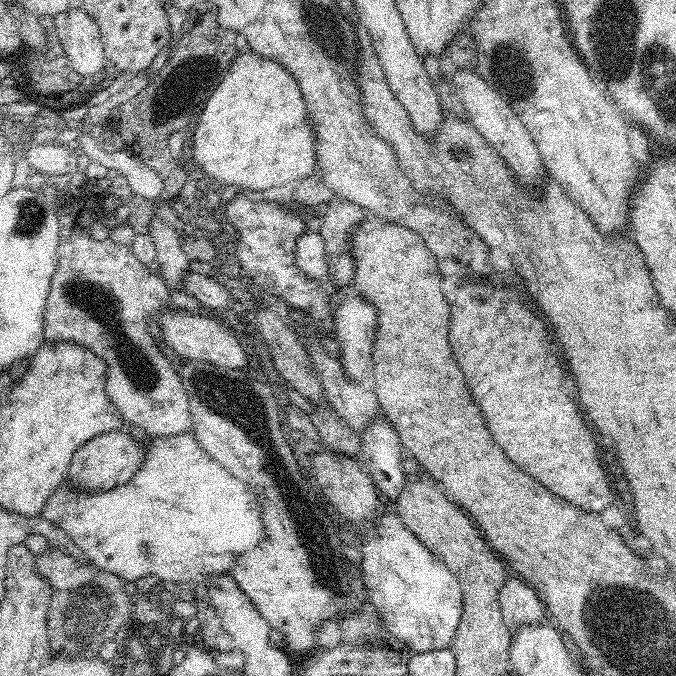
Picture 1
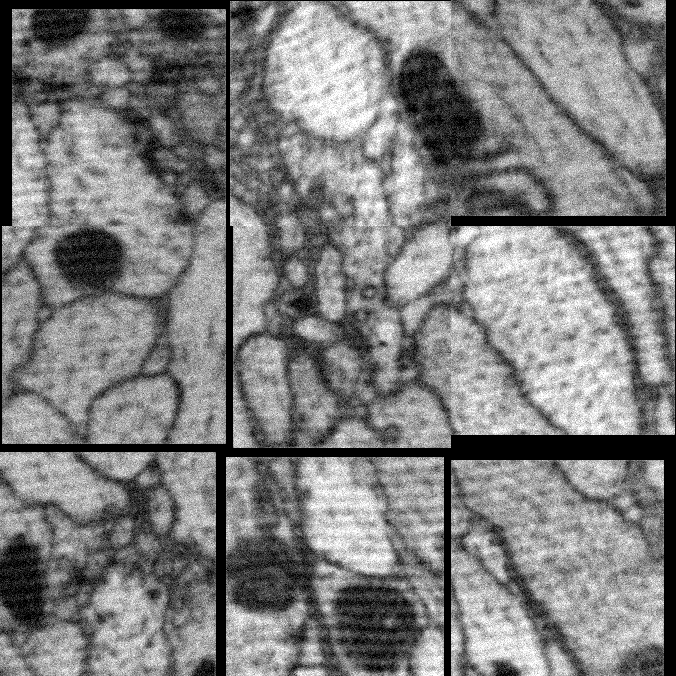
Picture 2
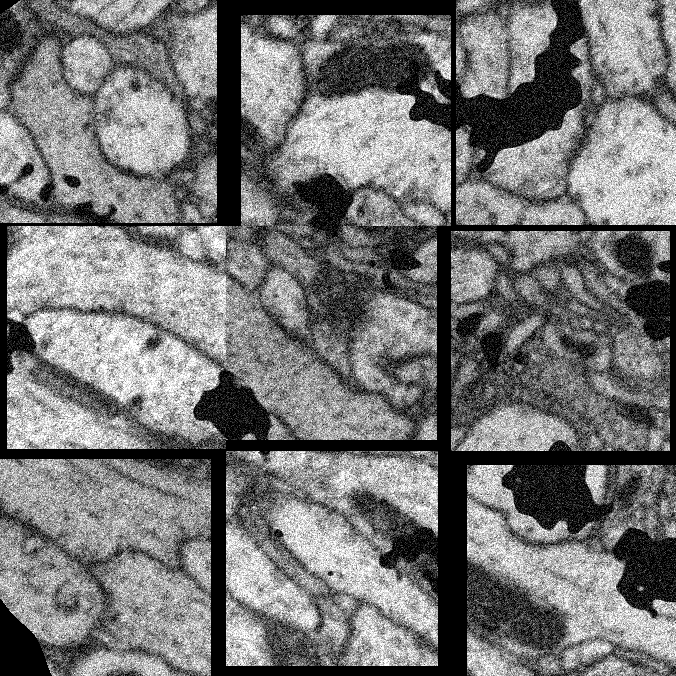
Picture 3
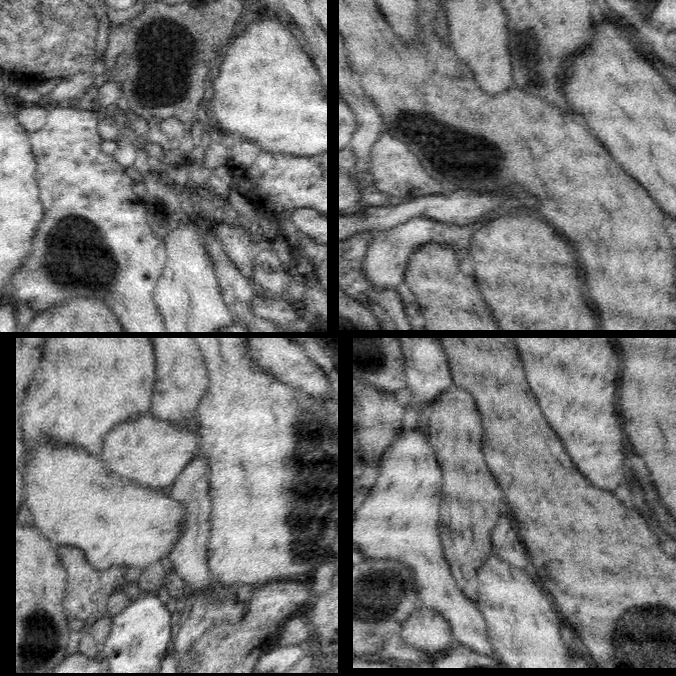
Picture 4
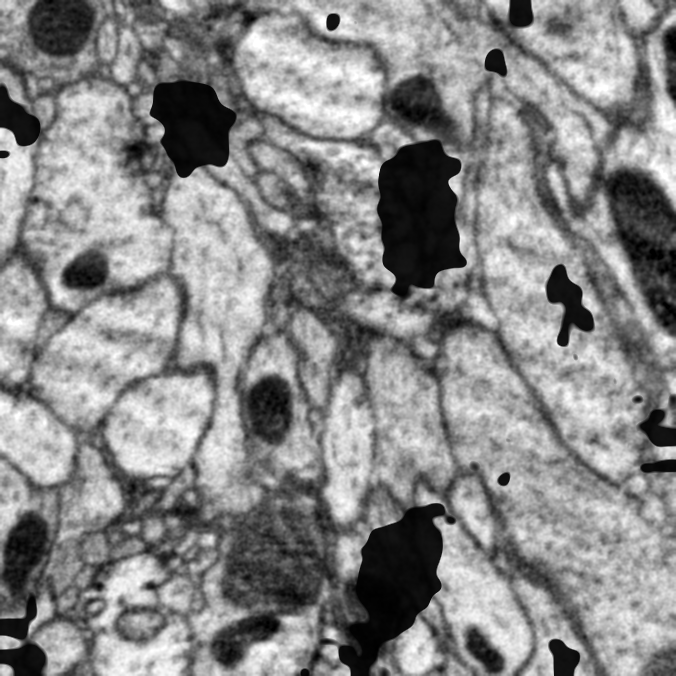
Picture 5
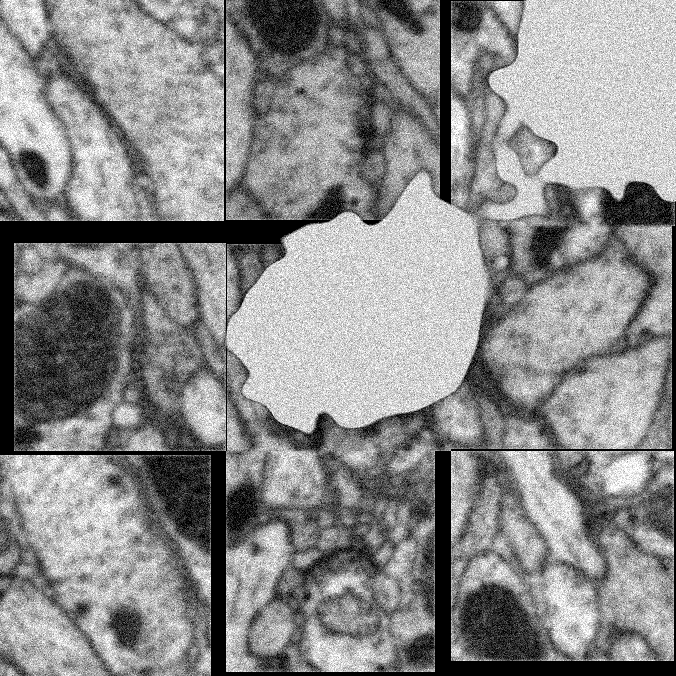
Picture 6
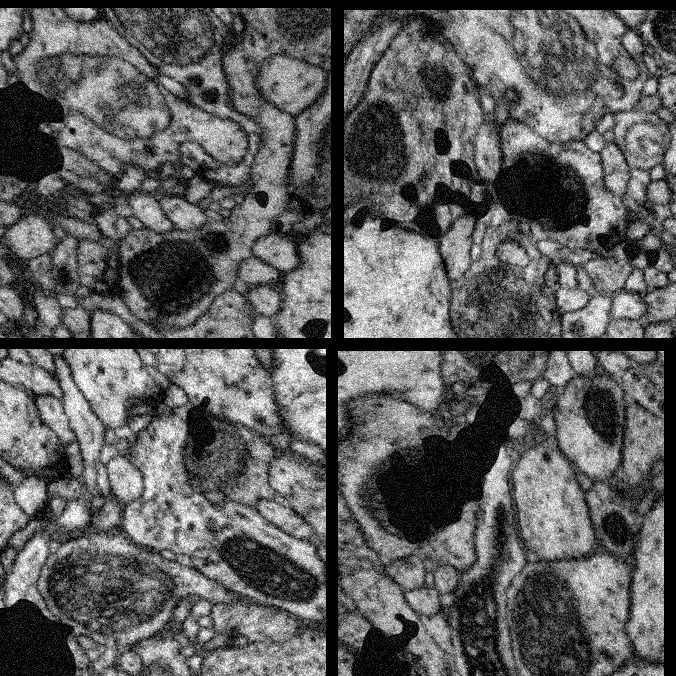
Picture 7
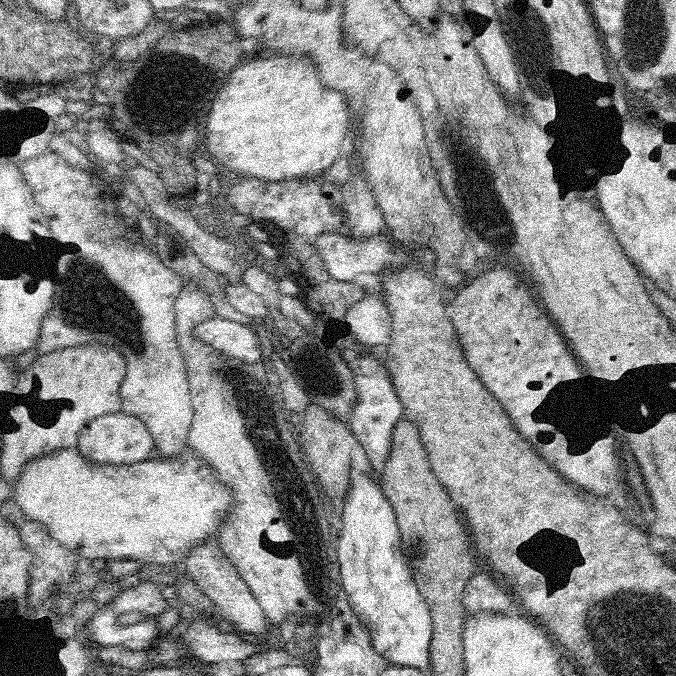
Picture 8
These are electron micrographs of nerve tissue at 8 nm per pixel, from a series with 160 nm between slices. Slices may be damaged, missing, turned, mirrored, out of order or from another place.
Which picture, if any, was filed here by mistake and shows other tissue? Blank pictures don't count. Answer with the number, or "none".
7

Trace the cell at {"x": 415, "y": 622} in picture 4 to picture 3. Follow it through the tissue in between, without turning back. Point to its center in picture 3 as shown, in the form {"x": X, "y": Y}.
{"x": 86, "y": 64}

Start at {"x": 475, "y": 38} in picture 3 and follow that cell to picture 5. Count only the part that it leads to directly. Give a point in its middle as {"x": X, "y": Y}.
{"x": 157, "y": 426}

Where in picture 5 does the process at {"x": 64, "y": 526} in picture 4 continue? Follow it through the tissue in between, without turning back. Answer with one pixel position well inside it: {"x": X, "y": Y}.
{"x": 26, "y": 430}

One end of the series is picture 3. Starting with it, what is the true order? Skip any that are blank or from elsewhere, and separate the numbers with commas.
3, 1, 8, 4, 2, 5, 6

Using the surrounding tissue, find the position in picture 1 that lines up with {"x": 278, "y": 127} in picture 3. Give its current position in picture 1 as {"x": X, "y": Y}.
{"x": 294, "y": 554}

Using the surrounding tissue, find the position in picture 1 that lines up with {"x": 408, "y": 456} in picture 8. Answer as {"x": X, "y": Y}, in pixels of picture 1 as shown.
{"x": 412, "y": 462}

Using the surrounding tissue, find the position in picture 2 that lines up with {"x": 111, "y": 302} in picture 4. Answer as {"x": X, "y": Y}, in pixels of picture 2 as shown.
{"x": 127, "y": 310}

